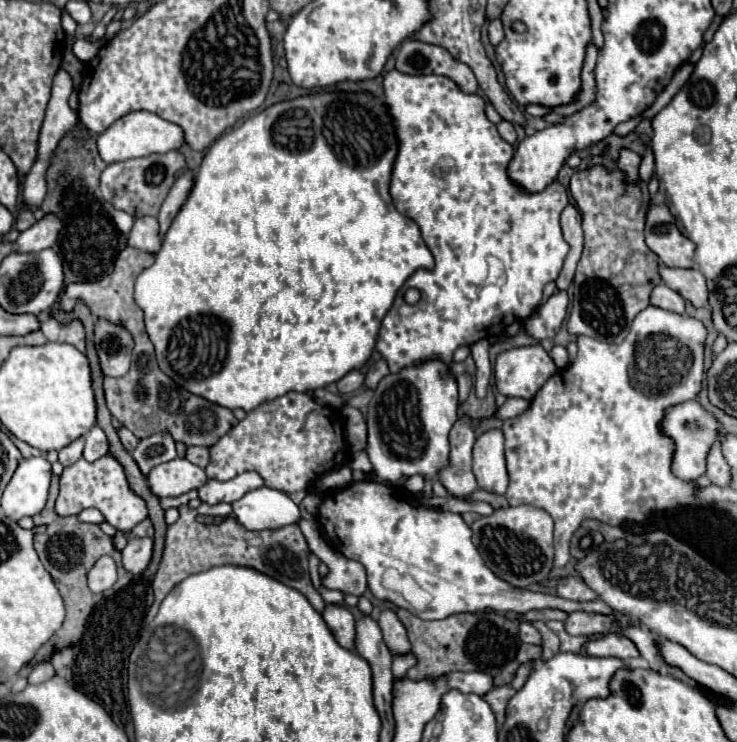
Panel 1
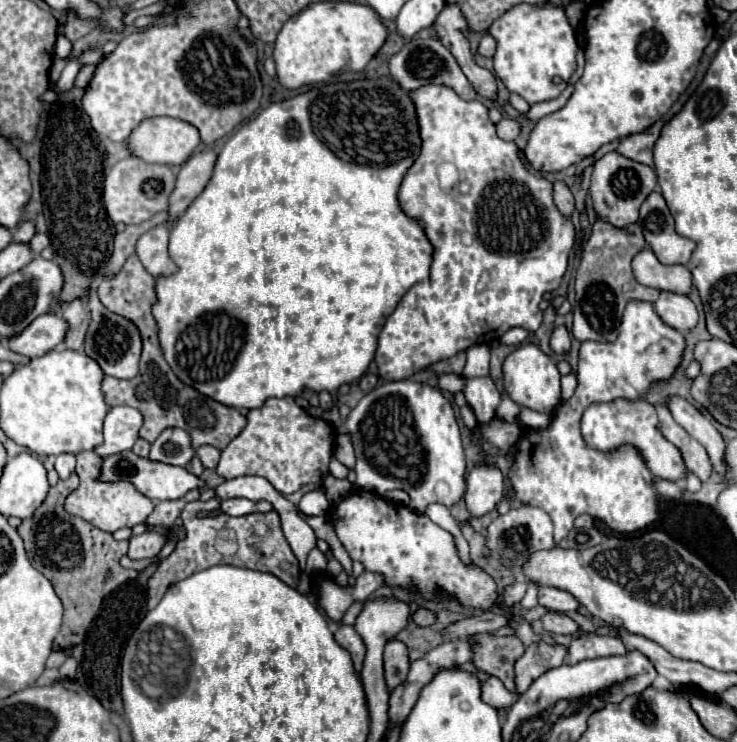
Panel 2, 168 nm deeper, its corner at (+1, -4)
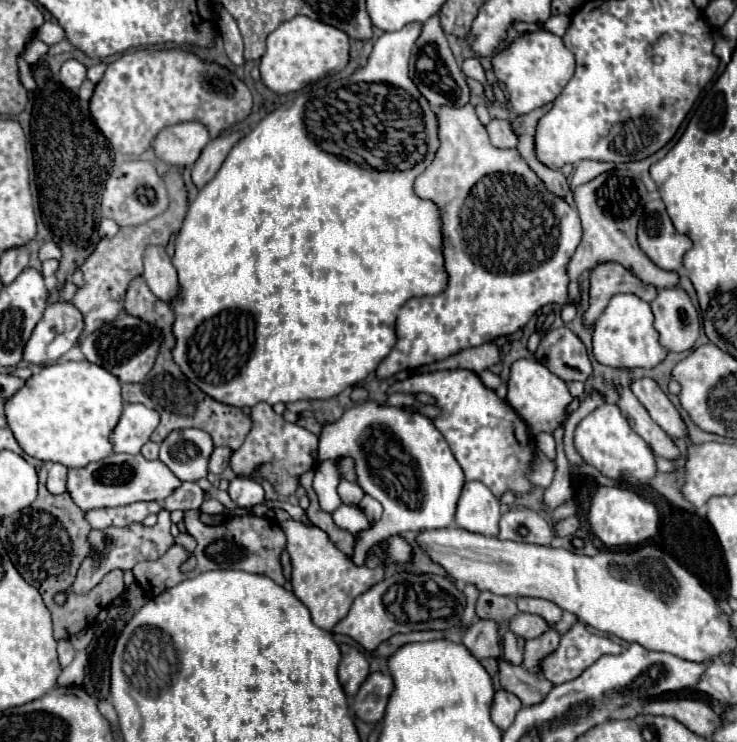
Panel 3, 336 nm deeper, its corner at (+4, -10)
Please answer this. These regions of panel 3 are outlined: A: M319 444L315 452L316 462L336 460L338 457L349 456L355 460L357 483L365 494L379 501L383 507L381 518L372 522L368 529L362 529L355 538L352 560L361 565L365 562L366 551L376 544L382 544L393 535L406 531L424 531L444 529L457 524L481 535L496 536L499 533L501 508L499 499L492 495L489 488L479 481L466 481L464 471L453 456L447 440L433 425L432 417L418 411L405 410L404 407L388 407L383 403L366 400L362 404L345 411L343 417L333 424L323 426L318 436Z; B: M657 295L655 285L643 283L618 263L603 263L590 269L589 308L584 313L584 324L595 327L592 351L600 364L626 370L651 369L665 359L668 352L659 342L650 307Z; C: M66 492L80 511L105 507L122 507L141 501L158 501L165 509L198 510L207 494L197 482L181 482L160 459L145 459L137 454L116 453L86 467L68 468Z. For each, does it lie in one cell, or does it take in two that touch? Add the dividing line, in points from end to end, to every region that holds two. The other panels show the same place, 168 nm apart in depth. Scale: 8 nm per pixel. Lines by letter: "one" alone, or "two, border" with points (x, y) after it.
A: two, border (466, 481), (455, 505), (454, 523)
B: two, border (650, 303), (634, 293), (617, 293), (603, 308), (594, 321), (594, 325)
C: two, border (182, 482), (170, 493), (161, 504)

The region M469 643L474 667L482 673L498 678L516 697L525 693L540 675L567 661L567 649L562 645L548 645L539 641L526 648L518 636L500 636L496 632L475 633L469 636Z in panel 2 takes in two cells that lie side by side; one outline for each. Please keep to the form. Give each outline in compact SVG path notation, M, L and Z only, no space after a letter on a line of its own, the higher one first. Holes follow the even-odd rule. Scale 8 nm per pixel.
M496 632L475 633L469 636L472 663L482 673L502 681L508 691L515 690L515 661L525 653L518 636L500 636Z
M544 641L529 645L525 653L514 664L515 690L513 694L520 696L530 685L549 669L563 665L567 661L567 649L562 645L548 645Z

